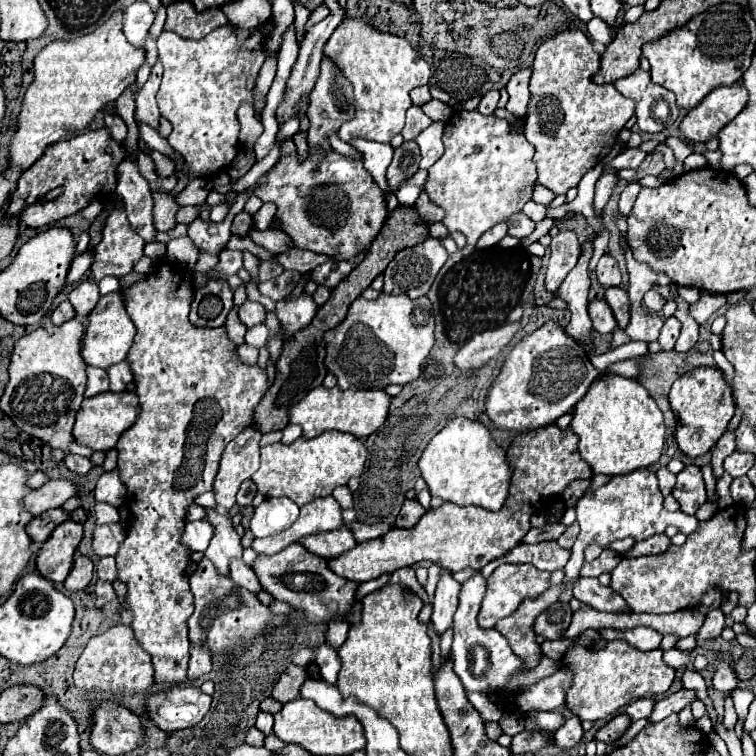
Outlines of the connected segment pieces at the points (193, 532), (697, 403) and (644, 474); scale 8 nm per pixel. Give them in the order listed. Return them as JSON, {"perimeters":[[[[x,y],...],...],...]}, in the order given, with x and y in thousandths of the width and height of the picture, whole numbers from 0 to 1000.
{"perimeters":[[[[258,688],[245,693],[239,709],[239,720],[245,725],[250,725],[253,730],[271,730],[276,714],[279,714],[279,693],[274,693],[274,688]]],[[[933,484],[919,487],[890,505],[885,516],[885,534],[890,548],[896,548],[896,574],[893,574],[896,587],[901,598],[914,606],[933,601],[946,590],[946,585],[962,569],[972,545],[970,521],[956,500],[956,492]]],[[[858,619],[840,622],[840,627],[829,627],[824,632],[808,632],[800,643],[795,643],[790,648],[776,648],[771,653],[771,659],[763,664],[761,675],[763,675],[763,690],[769,696],[769,704],[755,725],[755,738],[745,751],[745,757],[747,757],[743,771],[746,782],[741,788],[741,795],[747,798],[751,798],[758,790],[758,775],[754,772],[766,762],[769,733],[776,720],[787,717],[787,720],[803,725],[806,717],[824,714],[829,709],[835,709],[837,714],[853,714],[864,706],[880,704],[882,696],[896,696],[903,706],[914,706],[925,698],[925,688],[919,683],[909,683],[903,677],[882,677],[877,672],[877,653],[872,651],[869,630]]]]}

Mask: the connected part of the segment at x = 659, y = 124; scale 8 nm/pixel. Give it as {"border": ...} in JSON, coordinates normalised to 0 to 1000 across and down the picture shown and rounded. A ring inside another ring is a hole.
{"border":[[[843,93],[829,103],[821,103],[811,111],[827,130],[840,132],[843,167],[851,175],[872,177],[888,167],[888,161],[898,153],[898,140],[893,138],[893,127],[864,111],[858,95]]]}

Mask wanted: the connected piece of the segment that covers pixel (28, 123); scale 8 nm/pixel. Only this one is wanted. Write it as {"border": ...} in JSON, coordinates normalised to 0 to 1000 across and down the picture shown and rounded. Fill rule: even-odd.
{"border":[[[152,16],[123,45],[99,50],[99,56],[67,56],[46,74],[44,79],[46,103],[30,127],[28,148],[22,153],[22,169],[12,188],[12,222],[25,222],[28,228],[36,225],[57,204],[62,193],[110,172],[131,146],[136,146],[144,135],[152,135],[163,124],[163,119],[179,108],[179,95],[189,85],[192,69],[171,58],[160,37],[163,37],[163,19]]]}

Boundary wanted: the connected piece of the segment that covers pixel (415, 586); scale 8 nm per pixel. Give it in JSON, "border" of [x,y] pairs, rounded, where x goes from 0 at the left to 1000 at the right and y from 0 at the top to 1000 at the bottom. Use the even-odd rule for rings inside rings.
{"border":[[[536,750],[524,754],[517,759],[513,772],[528,772],[533,776],[540,776],[550,783],[552,788],[557,791],[561,800],[567,798],[566,787],[561,778],[552,769],[549,754],[546,750]]]}

